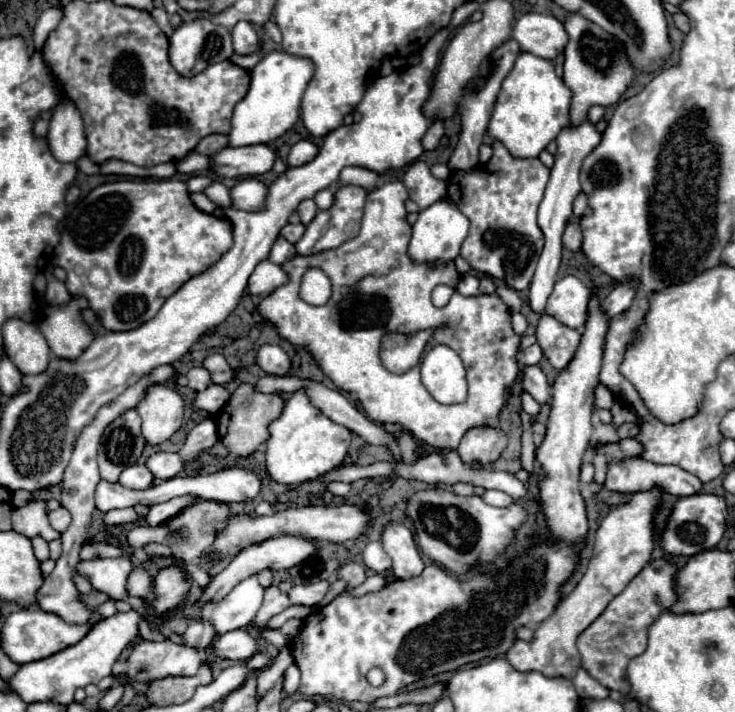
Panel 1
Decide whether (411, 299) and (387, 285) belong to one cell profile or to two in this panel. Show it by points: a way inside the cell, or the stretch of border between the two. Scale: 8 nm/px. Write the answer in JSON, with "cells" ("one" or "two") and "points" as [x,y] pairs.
{"cells":"one","points":[[399,295]]}

